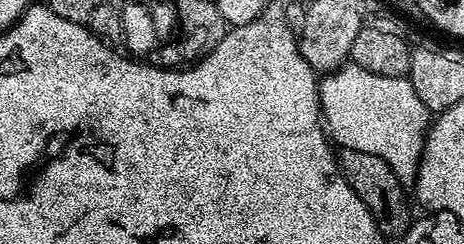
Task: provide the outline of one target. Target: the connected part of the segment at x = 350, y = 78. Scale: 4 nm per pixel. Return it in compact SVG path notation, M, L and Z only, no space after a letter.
M345 64L339 70L325 73L319 79L320 112L323 125L330 135L331 141L337 147L358 152L374 152L374 156L382 156L390 168L408 184L416 177L416 167L420 165L420 156L424 152L424 139L430 125L430 112L418 100L418 92L408 83L407 77L391 78L390 76L375 75L374 72Z

